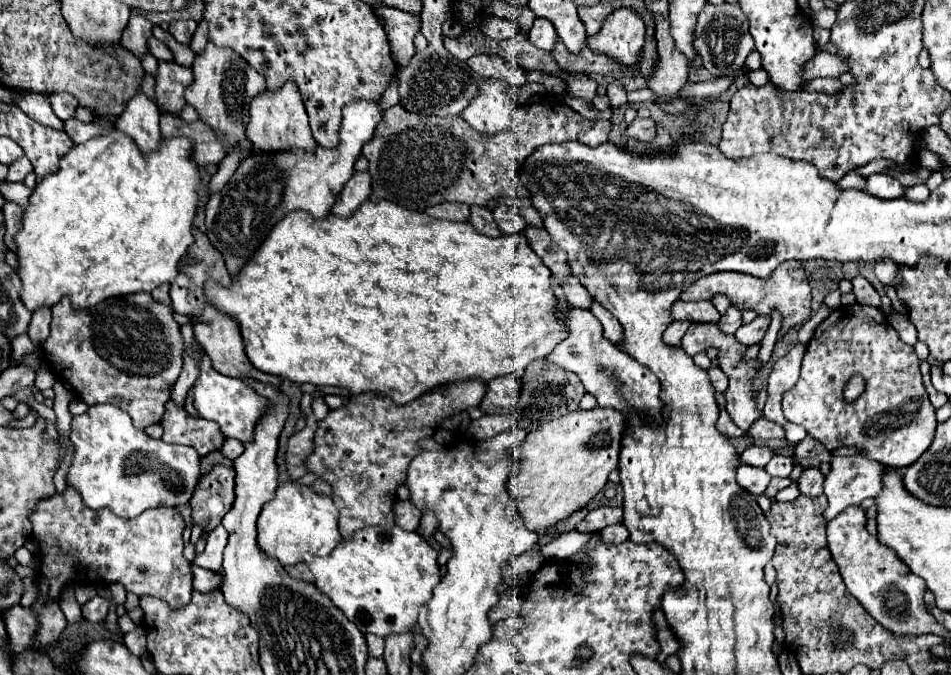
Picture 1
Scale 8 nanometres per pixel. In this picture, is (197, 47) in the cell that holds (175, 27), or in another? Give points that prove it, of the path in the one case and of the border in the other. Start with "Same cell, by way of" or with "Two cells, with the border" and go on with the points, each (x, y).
Two cells, with the border (189, 46), (191, 44), (192, 38), (194, 37), (195, 31), (197, 30), (198, 24)

